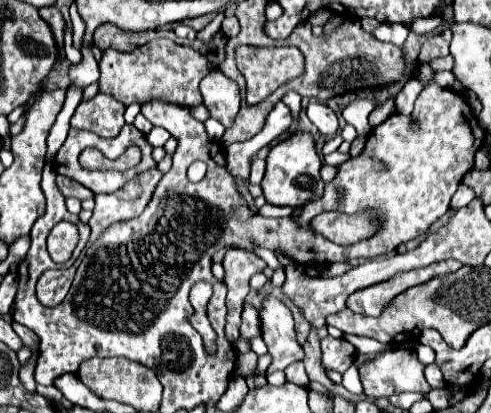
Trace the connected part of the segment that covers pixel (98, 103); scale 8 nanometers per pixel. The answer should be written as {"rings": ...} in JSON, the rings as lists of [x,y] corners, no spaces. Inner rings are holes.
{"rings":[[[97,92],[91,100],[81,100],[71,118],[71,126],[91,130],[101,138],[115,138],[125,124],[123,112],[125,106],[121,102],[109,94]]]}

